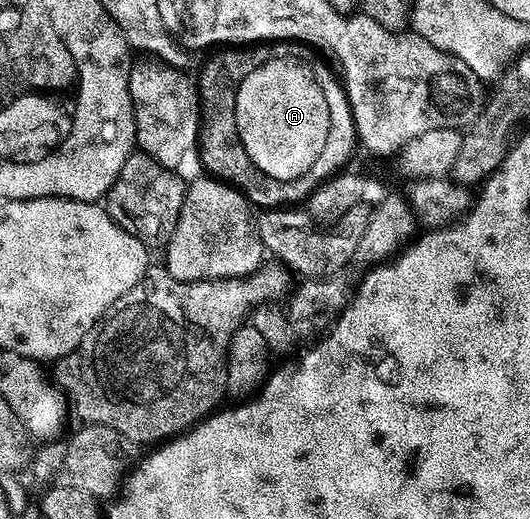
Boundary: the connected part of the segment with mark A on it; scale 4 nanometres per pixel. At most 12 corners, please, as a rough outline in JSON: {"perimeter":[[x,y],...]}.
{"perimeter":[[295,58],[255,68],[235,100],[247,156],[277,182],[327,140],[323,88]]}

